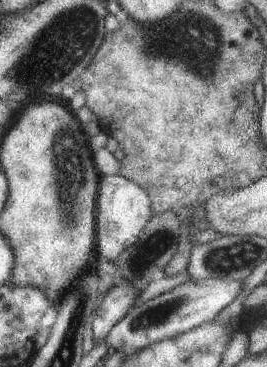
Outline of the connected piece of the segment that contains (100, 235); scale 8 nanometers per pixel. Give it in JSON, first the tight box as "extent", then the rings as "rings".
{"extent":[94,175,152,263],"rings":[[[101,175],[96,189],[94,213],[94,242],[98,256],[113,263],[124,248],[138,240],[151,216],[152,202],[145,190],[120,175]]]}

